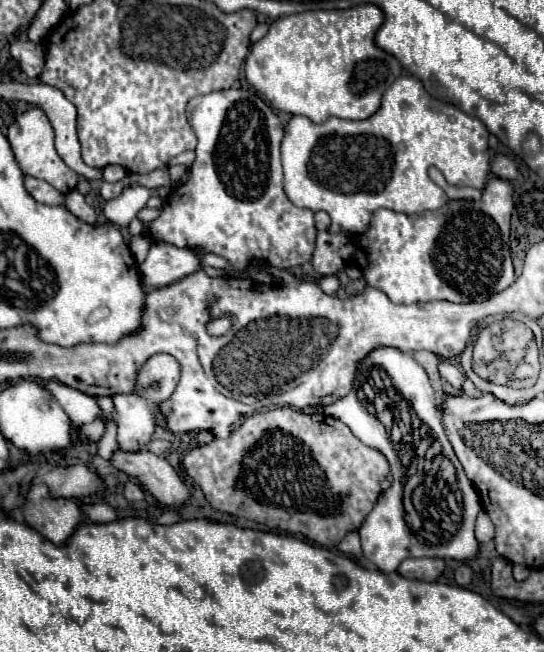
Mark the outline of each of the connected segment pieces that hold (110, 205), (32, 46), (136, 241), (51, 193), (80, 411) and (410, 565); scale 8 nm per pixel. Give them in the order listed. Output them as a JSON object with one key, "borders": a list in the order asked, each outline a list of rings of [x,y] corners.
{"borders":[[[[128,185],[128,187],[124,187],[124,191],[118,197],[106,201],[104,217],[118,227],[128,227],[128,223],[136,217],[136,213],[142,207],[146,207],[146,201],[152,195],[154,195],[154,191],[148,191],[142,185]]],[[[16,41],[10,45],[10,53],[12,57],[20,63],[22,71],[28,77],[38,77],[44,69],[44,61],[46,61],[46,51],[44,45],[40,43],[32,43],[32,41]]],[[[138,235],[138,237],[132,239],[130,249],[132,249],[132,253],[134,253],[134,257],[136,257],[138,263],[144,261],[144,257],[148,253],[148,247],[150,247],[150,239],[142,239],[142,235]]],[[[26,175],[24,177],[24,187],[40,203],[46,203],[46,205],[60,205],[60,203],[64,203],[64,195],[60,191],[56,191],[52,185],[48,185],[46,181],[40,181],[36,177],[28,177]]],[[[48,381],[46,389],[56,397],[56,401],[68,413],[68,417],[72,419],[74,425],[90,423],[92,419],[96,419],[100,415],[96,399],[82,393],[82,391],[66,387],[66,385],[58,383],[58,381]]],[[[406,559],[400,563],[398,573],[406,579],[422,579],[422,581],[436,581],[436,577],[444,571],[442,559]]]]}

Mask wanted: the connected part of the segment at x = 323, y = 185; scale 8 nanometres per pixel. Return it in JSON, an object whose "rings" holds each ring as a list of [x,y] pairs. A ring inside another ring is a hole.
{"rings":[[[402,75],[386,89],[382,107],[370,119],[346,121],[330,117],[328,121],[316,125],[308,117],[290,117],[282,139],[282,165],[284,191],[296,207],[306,207],[314,213],[326,211],[332,221],[332,233],[364,233],[368,229],[370,215],[378,207],[386,207],[400,213],[422,213],[428,209],[434,211],[442,207],[448,201],[448,195],[430,179],[430,167],[438,167],[442,175],[448,177],[448,185],[482,189],[490,171],[488,129],[478,117],[472,117],[460,111],[456,105],[438,101],[432,95],[428,95],[420,79]],[[338,173],[346,173],[346,179],[334,177]]]}

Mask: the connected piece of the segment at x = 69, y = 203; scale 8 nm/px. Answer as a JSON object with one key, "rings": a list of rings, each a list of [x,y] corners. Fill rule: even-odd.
{"rings":[[[76,189],[66,195],[66,207],[68,207],[70,213],[74,213],[84,223],[96,223],[96,211],[94,211],[94,207],[88,205],[84,201],[84,195],[78,193]]]}

